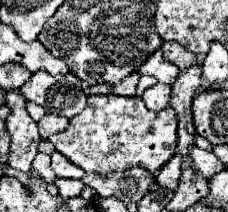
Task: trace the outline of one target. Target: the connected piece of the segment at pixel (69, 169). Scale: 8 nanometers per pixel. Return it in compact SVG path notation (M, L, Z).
M53 151L51 159L53 159L51 167L53 167L53 171L55 171L57 177L65 177L65 179L81 179L83 173L85 173L81 167L77 167L77 165L73 165L69 159L65 159L59 151Z

